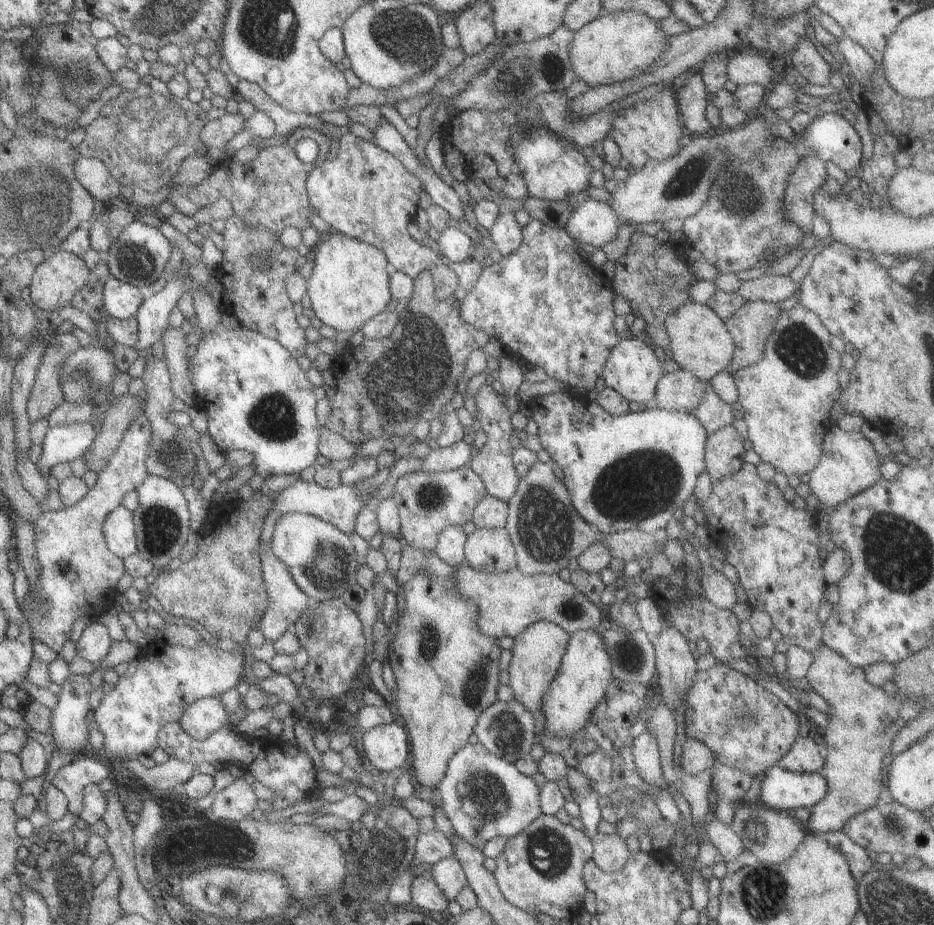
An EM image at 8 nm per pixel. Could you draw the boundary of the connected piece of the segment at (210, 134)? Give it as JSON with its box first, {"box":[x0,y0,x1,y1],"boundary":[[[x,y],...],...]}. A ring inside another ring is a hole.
{"box":[198,113,244,149],"boundary":[[[225,113],[218,119],[207,121],[198,132],[198,139],[205,149],[222,146],[243,126],[244,119],[236,113]]]}

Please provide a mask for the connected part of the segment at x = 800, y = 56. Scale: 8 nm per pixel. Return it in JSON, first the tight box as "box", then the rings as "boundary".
{"box":[790,37,832,84],"boundary":[[[807,37],[801,39],[790,53],[795,73],[801,74],[810,84],[829,84],[829,76],[832,74],[831,68],[828,63],[823,61]]]}

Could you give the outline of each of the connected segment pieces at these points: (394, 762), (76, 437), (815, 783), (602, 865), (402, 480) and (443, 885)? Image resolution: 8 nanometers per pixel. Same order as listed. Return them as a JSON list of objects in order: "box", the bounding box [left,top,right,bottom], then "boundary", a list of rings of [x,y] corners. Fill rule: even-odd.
[{"box":[361,719,410,773],"boundary":[[[397,719],[389,724],[374,726],[362,732],[361,746],[370,765],[387,773],[393,768],[402,767],[406,762],[405,759],[409,759],[410,756],[410,742],[407,731]]]},{"box":[35,421,96,478],"boundary":[[[90,421],[48,427],[41,444],[42,452],[35,464],[40,473],[47,478],[55,464],[81,457],[96,435],[95,428]]]},{"box":[758,764,826,813],"boundary":[[[776,764],[764,772],[760,780],[758,802],[769,808],[792,813],[795,808],[810,808],[825,796],[826,782],[821,773],[794,773]]]},{"box":[591,832,629,871],"boundary":[[[595,832],[591,836],[592,858],[594,865],[604,871],[618,871],[629,858],[629,849],[617,833]]]},{"box":[393,463,486,551],"boundary":[[[465,463],[459,468],[450,471],[423,472],[410,471],[402,474],[394,484],[393,502],[397,507],[400,524],[399,539],[417,550],[432,551],[436,545],[437,534],[447,525],[463,525],[469,521],[473,507],[486,495],[486,490],[480,476],[477,476]]]},{"box":[431,857,466,902],"boundary":[[[445,857],[431,865],[432,881],[451,902],[457,893],[466,885],[466,878],[459,861],[454,857]]]}]

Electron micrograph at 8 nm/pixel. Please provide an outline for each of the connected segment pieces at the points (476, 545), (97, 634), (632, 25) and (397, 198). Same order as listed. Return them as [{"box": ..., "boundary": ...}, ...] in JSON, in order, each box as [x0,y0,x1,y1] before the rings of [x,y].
[{"box":[464,527,516,573],"boundary":[[[504,527],[477,529],[466,536],[464,565],[476,571],[500,573],[516,568],[514,546]]]},{"box":[74,621,112,663],"boundary":[[[96,621],[90,623],[74,643],[77,656],[92,663],[99,663],[107,654],[112,640],[109,639],[106,627]]]},{"box":[568,11,666,87],"boundary":[[[637,11],[601,13],[573,33],[568,44],[571,70],[589,87],[625,80],[643,72],[662,53],[666,38],[656,20]]]},{"box":[304,132,458,301],"boundary":[[[350,132],[341,135],[337,140],[339,142],[337,156],[331,161],[325,159],[313,167],[304,182],[314,214],[323,222],[327,222],[331,230],[381,250],[389,269],[402,272],[412,279],[421,271],[430,272],[434,281],[434,298],[437,301],[451,296],[458,282],[456,274],[441,255],[428,246],[415,242],[407,232],[407,225],[415,218],[420,194],[423,191],[420,180],[410,173],[397,157],[381,150],[371,141],[356,137]]]}]

